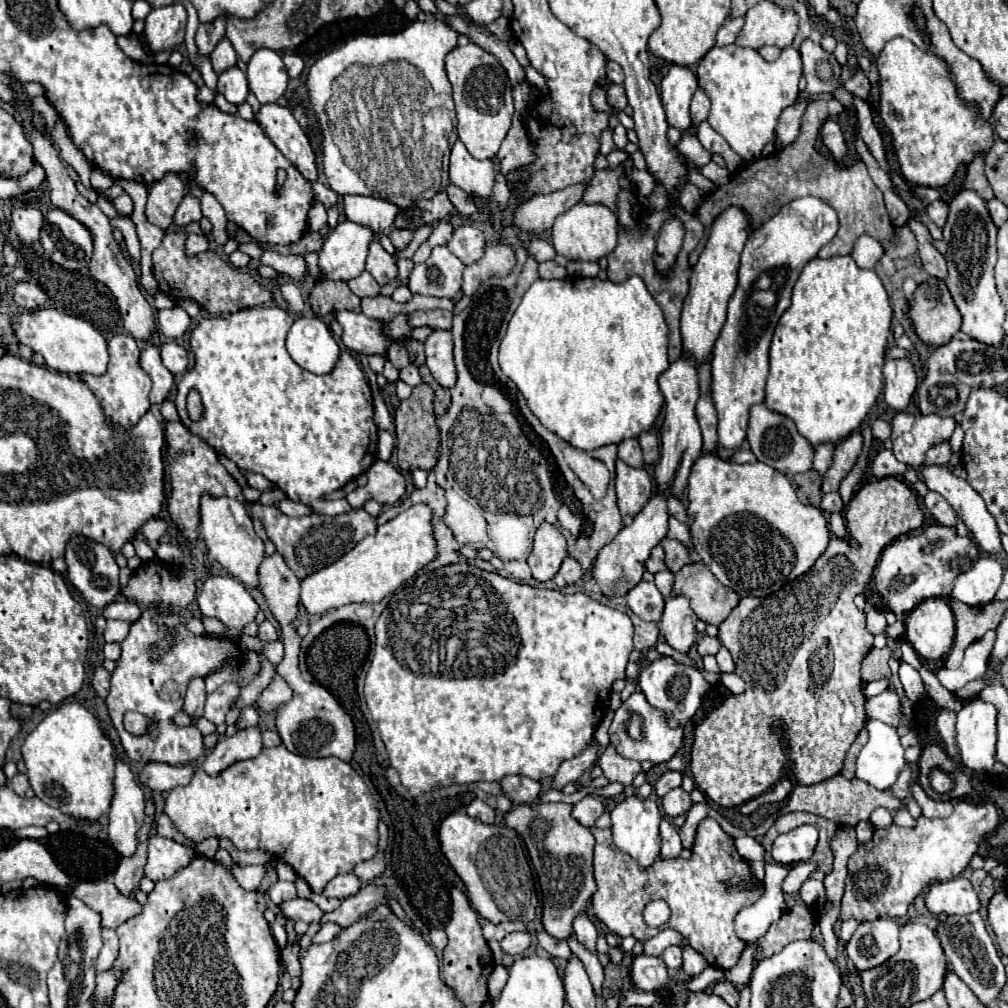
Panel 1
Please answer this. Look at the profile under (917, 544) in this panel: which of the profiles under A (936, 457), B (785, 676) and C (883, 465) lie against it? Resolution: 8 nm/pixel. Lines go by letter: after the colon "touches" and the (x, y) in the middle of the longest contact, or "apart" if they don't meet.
A: apart
B: touches (887, 546)
C: apart

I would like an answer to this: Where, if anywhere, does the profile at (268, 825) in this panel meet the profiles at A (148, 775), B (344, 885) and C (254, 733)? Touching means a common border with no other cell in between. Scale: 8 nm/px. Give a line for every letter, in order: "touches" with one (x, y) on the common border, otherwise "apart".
A: touches (186, 783)
B: touches (335, 877)
C: touches (229, 765)

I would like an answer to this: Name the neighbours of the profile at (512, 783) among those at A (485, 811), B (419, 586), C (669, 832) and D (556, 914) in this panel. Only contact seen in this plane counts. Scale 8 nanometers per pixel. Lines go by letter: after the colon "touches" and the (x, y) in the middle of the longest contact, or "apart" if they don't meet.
A: apart
B: touches (521, 775)
C: apart
D: touches (525, 803)

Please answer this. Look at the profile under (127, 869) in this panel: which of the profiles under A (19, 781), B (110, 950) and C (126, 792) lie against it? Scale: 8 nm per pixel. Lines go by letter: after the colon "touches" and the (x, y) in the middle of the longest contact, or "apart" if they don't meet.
A: apart
B: apart
C: touches (137, 834)

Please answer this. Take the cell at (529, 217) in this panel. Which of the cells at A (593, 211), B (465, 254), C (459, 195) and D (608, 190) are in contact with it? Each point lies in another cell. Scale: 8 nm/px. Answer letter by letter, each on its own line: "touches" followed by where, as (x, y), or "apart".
A: touches (565, 211)
B: apart
C: apart
D: touches (585, 191)

